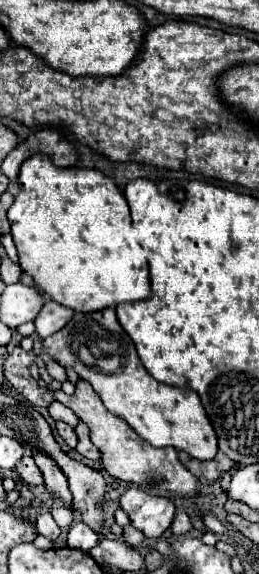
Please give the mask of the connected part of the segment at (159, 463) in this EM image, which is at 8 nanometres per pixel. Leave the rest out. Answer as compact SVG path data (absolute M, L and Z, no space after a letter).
M83 378L77 380L73 395L68 396L62 390L53 391L53 393L55 400L69 406L79 416L79 420L83 420L89 426L91 442L101 452L101 464L105 466L105 470L113 478L123 480L123 482L133 482L133 484L137 484L139 488L143 488L151 494L159 494L159 492L169 490L169 492L181 494L181 496L185 496L185 494L193 496L199 490L199 480L179 462L175 448L153 448L153 446L149 446L127 422L123 422L123 418L111 414L103 406L97 392Z

